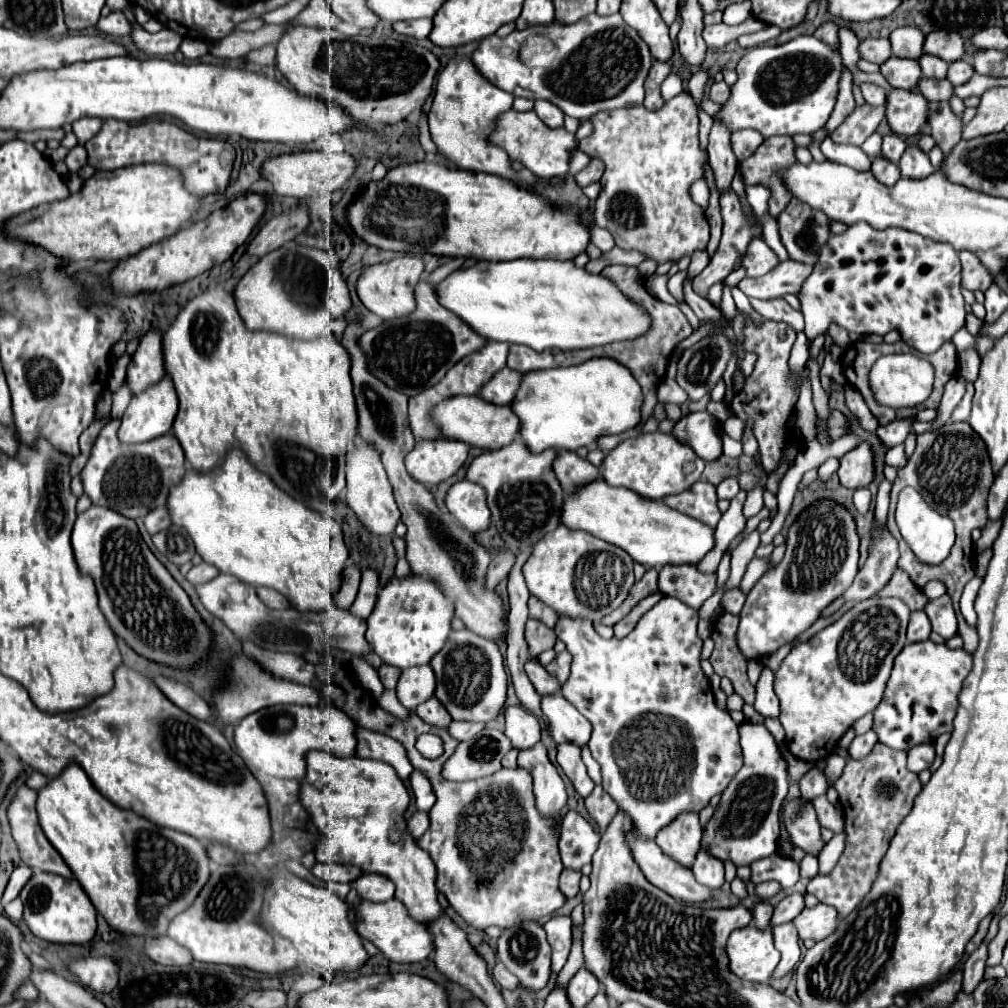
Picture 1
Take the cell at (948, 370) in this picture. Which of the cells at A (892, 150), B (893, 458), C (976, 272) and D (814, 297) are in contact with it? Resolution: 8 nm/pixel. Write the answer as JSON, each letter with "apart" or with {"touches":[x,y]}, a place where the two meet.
{"A":"apart","B":"apart","C":"apart","D":{"touches":[939,348]}}

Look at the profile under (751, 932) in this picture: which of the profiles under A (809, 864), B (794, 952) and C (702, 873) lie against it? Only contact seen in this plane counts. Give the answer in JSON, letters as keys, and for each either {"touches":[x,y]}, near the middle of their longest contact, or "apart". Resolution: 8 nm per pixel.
{"A":"apart","B":{"touches":[778,952]},"C":"apart"}

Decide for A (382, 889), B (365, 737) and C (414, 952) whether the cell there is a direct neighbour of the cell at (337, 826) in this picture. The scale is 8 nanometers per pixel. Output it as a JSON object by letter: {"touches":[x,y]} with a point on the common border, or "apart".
{"A":{"touches":[384,876]},"B":{"touches":[385,763]},"C":{"touches":[408,911]}}

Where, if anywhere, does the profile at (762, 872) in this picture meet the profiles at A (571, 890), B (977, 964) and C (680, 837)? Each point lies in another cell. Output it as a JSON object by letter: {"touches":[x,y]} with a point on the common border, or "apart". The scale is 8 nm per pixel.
{"A":"apart","B":"apart","C":"apart"}

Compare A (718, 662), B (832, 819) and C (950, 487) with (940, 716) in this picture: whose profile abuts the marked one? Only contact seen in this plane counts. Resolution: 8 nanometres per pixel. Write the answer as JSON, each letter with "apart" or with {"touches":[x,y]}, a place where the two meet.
{"A":"apart","B":"apart","C":{"touches":[966,651]}}

